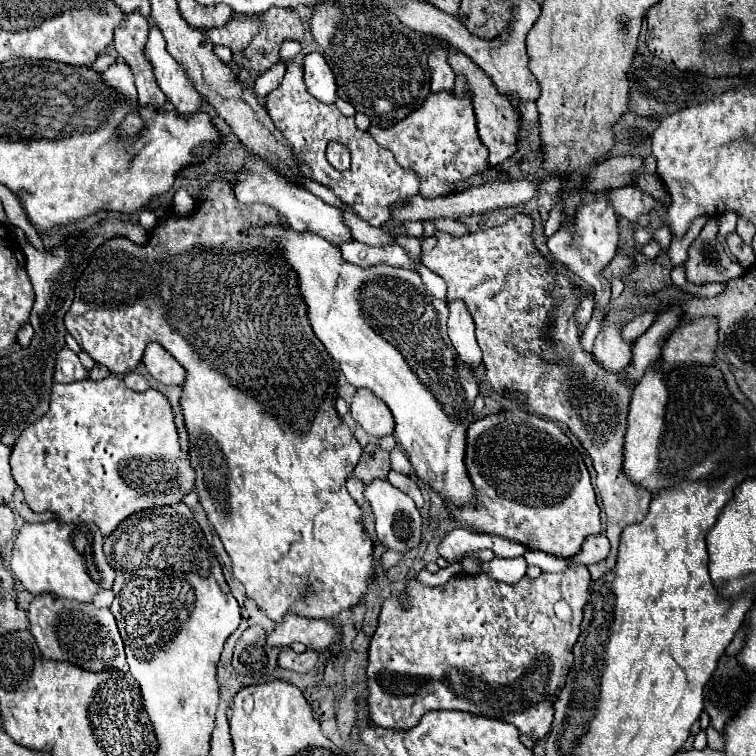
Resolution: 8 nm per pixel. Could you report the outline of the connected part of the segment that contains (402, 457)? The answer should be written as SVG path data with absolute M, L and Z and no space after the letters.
M396 446L396 450L390 454L390 460L392 460L392 470L394 472L400 472L404 476L410 476L412 474L412 464L406 458L406 454L400 450L400 446Z

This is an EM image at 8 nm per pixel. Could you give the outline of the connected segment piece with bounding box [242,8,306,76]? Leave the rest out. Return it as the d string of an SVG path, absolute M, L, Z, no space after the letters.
M272 8L260 14L260 30L244 50L242 68L252 76L260 76L274 66L280 56L280 46L286 40L304 42L306 28L294 10Z

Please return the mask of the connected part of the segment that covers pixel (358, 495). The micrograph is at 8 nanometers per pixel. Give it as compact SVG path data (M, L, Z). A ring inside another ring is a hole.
M350 476L348 480L346 480L346 488L348 488L348 494L356 500L356 504L358 506L366 506L366 498L364 498L364 484L356 478L356 476Z

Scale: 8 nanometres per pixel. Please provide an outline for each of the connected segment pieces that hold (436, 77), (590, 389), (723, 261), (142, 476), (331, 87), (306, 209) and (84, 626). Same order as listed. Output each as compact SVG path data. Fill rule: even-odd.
M430 54L428 62L430 62L430 72L432 72L432 92L452 92L454 74L444 54Z
M516 214L506 224L476 234L452 236L436 232L436 246L422 252L420 262L446 282L448 302L462 300L466 304L476 324L476 340L486 368L484 382L492 392L538 416L570 426L572 434L590 454L598 476L596 486L606 510L606 536L612 544L608 558L588 566L592 580L598 580L616 564L622 530L644 520L652 500L652 494L632 486L620 474L632 390L620 382L620 374L600 370L592 356L580 348L580 334L574 322L576 288L536 252L530 232L532 220L524 214ZM562 308L566 316L560 316ZM552 330L554 342L550 342ZM514 394L522 394L522 400L514 400Z
M710 218L688 248L686 278L692 284L728 282L742 276L744 268L732 262L718 242L718 220Z
M114 374L98 382L54 384L48 414L28 426L18 438L10 456L10 466L32 512L52 512L58 522L68 524L78 520L94 522L104 536L110 536L128 516L154 506L178 504L188 492L196 490L190 454L180 448L168 398L154 388L134 392L124 384L122 376Z
M312 52L304 56L304 82L308 92L324 104L334 104L336 100L336 82L330 66L322 58L322 54Z
M254 152L246 154L246 160L244 160L244 164L238 172L236 184L234 184L234 194L236 194L236 200L242 204L262 202L262 204L276 208L282 222L288 224L292 230L316 232L316 234L328 238L336 246L346 242L346 240L352 240L352 236L348 234L348 228L340 222L340 210L338 208L324 204L320 198L316 198L314 194L310 194L302 186L286 180L280 172L276 172L264 158L256 156Z
M42 594L40 598L32 600L28 608L28 620L30 620L30 632L36 638L44 658L70 662L90 672L102 672L102 670L128 672L122 638L114 614L108 608L94 608L94 604L82 604L82 602L54 600L50 594Z

